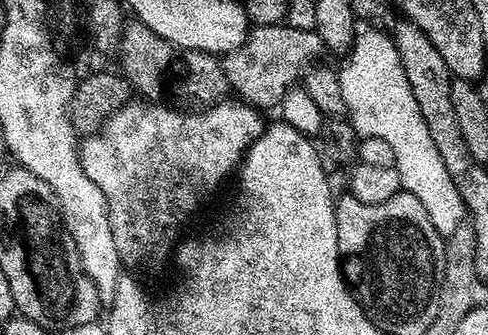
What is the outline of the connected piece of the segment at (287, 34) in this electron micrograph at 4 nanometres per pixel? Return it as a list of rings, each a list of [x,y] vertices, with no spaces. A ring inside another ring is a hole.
[[[254,26],[242,45],[221,59],[230,89],[241,101],[266,112],[269,106],[277,107],[282,97],[303,77],[311,64],[324,54],[318,31],[294,30],[277,26]]]

